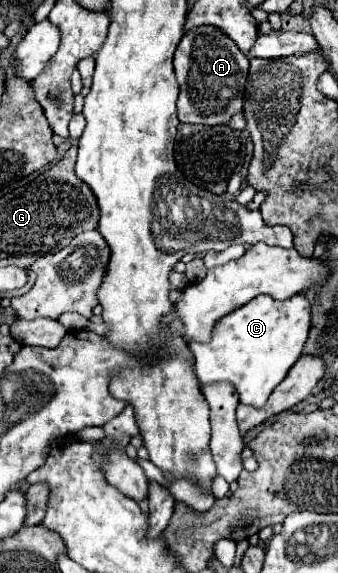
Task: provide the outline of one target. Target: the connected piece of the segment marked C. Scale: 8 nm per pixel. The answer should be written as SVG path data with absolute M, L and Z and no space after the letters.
M258 295L250 303L220 319L214 325L212 339L208 343L188 343L196 361L196 377L202 385L220 381L232 383L240 403L262 407L270 397L270 391L274 391L274 387L286 377L288 369L300 359L308 329L310 303L304 295L294 295L286 301Z

